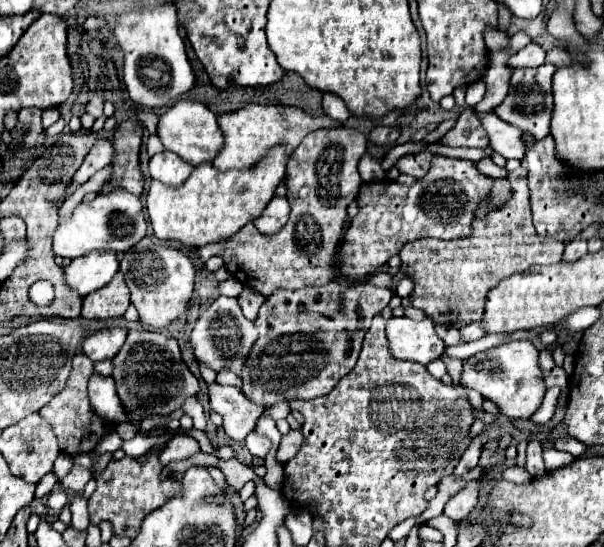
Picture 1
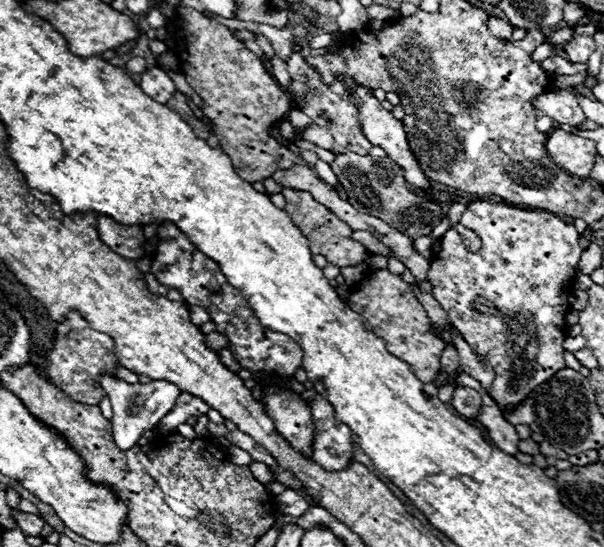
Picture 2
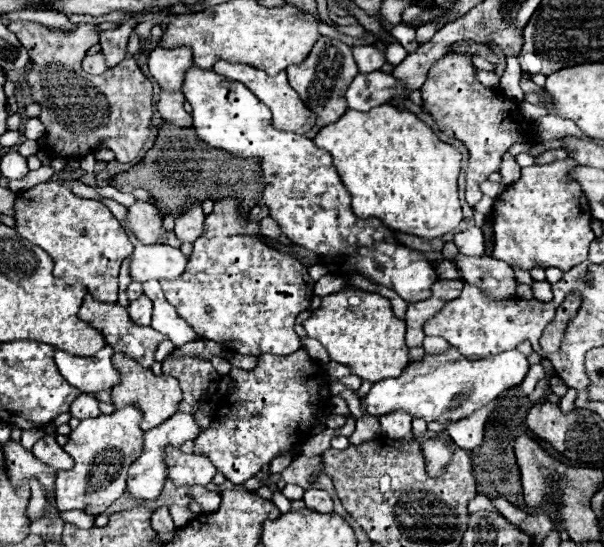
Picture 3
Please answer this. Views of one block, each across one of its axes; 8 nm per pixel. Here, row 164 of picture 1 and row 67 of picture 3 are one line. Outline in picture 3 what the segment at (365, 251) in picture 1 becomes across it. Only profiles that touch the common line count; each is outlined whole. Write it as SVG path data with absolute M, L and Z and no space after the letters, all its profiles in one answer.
M446 54L438 66L430 68L424 86L420 88L424 100L424 112L430 114L438 128L448 136L460 140L468 148L468 166L466 166L466 202L474 206L482 192L478 188L480 182L488 180L492 172L498 170L502 154L530 136L530 120L526 120L518 108L518 102L498 92L496 88L486 88L476 80L476 68L470 58L460 60L458 54Z

